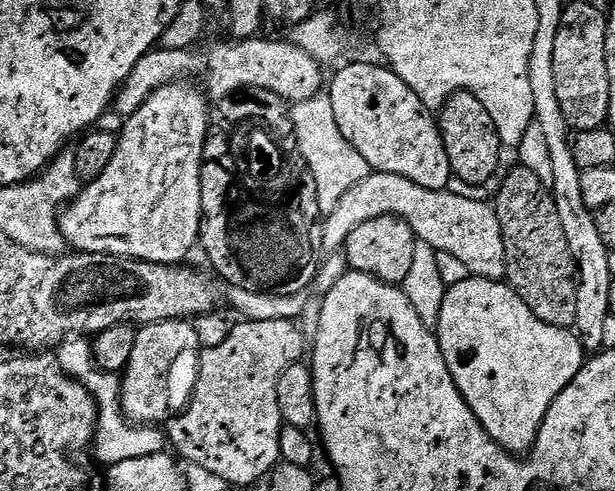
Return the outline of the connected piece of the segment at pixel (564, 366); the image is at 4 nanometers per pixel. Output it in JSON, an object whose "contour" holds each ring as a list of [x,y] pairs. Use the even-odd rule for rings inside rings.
{"contour":[[[470,276],[462,284],[447,287],[442,300],[442,316],[434,333],[442,348],[446,368],[462,392],[466,404],[478,416],[482,428],[503,450],[517,456],[524,456],[536,443],[540,425],[544,423],[550,404],[578,376],[586,361],[586,351],[580,345],[579,337],[571,329],[563,330],[546,324],[530,312],[530,308],[508,285],[507,281],[495,282],[488,276]]]}

